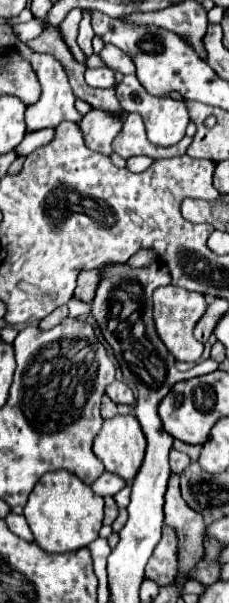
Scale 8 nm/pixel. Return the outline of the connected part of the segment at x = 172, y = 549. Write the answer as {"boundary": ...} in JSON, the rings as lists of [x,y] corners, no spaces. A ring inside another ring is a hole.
{"boundary":[[[165,527],[163,539],[145,567],[145,577],[157,581],[159,585],[169,585],[169,581],[173,581],[173,573],[177,573],[177,537],[173,529]]]}

